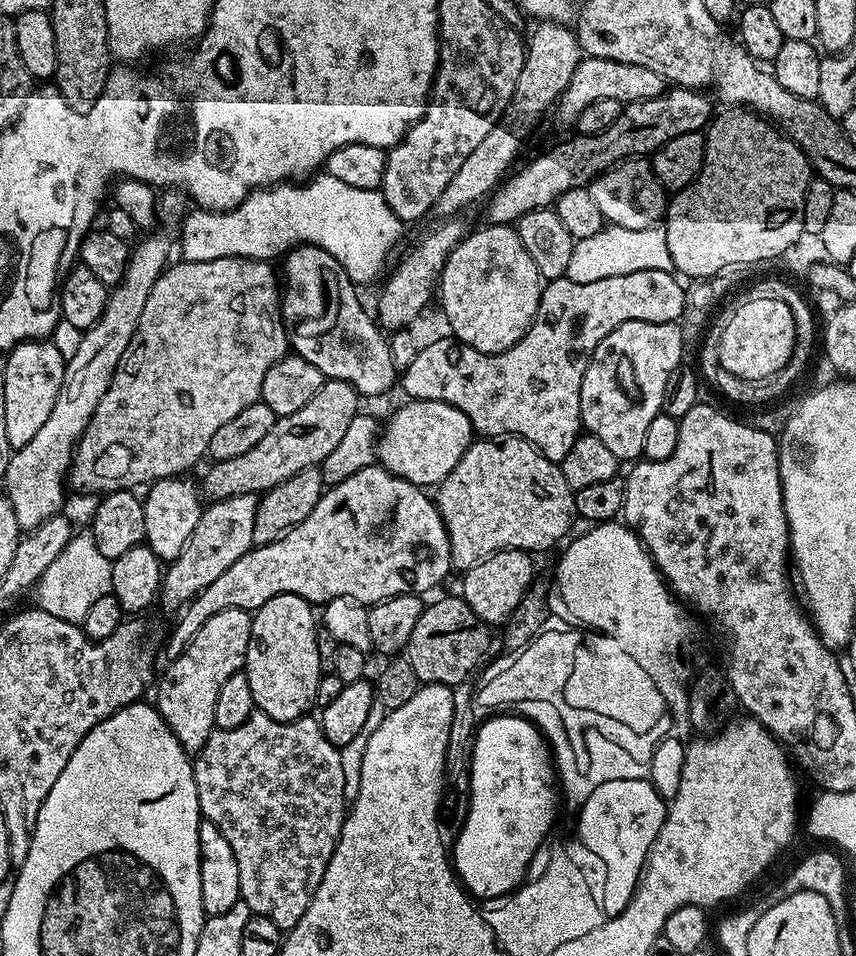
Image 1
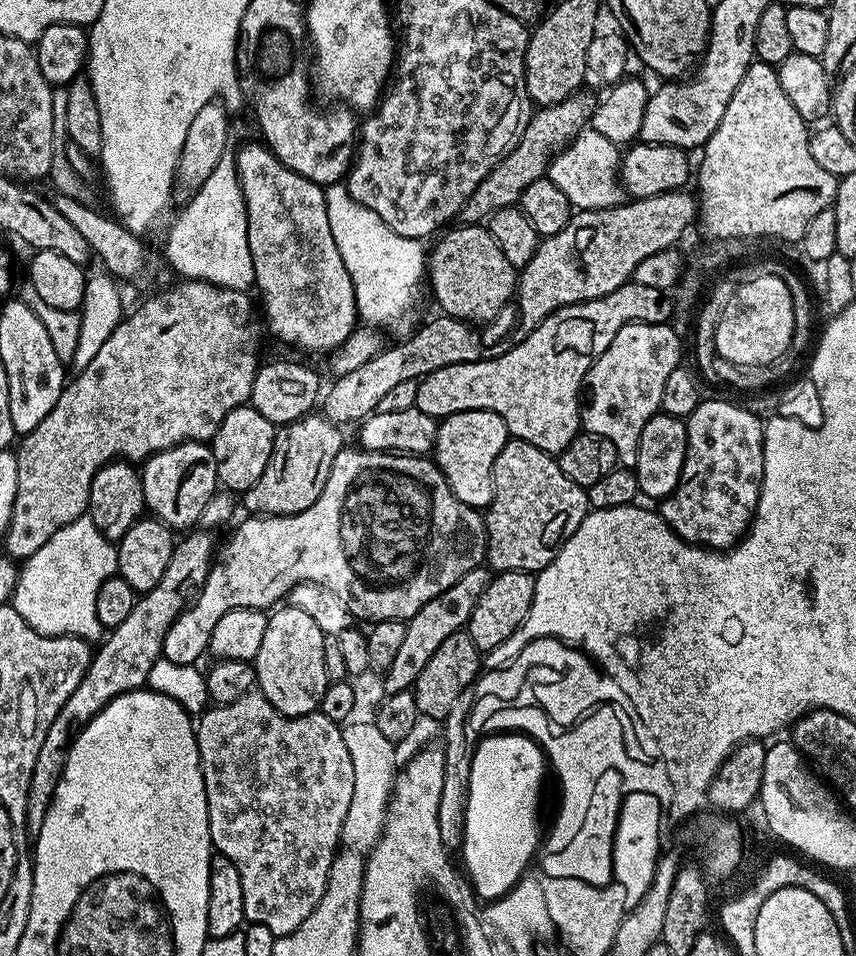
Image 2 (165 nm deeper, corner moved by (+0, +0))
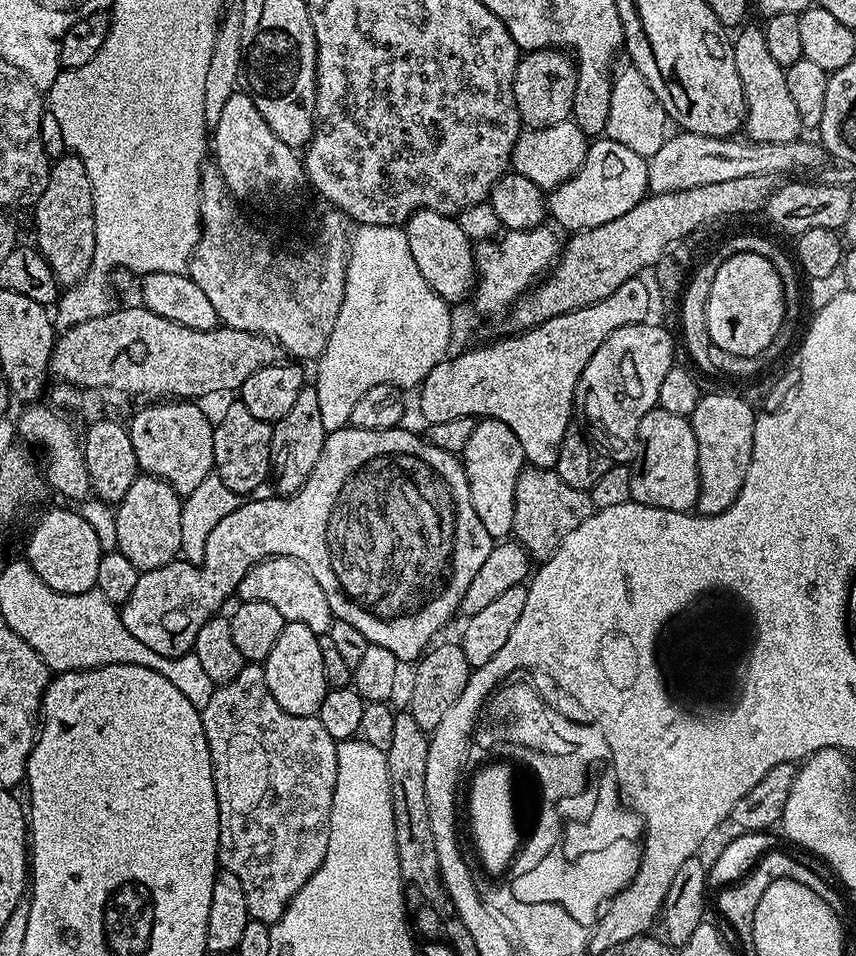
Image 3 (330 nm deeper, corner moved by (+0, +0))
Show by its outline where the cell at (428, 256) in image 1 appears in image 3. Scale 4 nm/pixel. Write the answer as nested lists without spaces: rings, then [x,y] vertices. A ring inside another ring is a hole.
[[[137,306],[137,308],[120,308],[102,314],[98,318],[90,318],[90,322],[82,322],[73,328],[63,329],[57,335],[56,343],[52,345],[52,363],[50,372],[57,381],[74,384],[77,388],[85,390],[97,390],[96,388],[113,388],[116,392],[133,392],[136,396],[148,396],[144,398],[200,398],[196,396],[212,396],[215,392],[232,392],[235,393],[242,386],[242,382],[246,382],[246,378],[250,378],[250,374],[254,374],[254,370],[265,368],[271,364],[277,363],[281,359],[282,349],[276,341],[269,336],[259,336],[253,332],[246,330],[234,330],[217,326],[210,330],[190,330],[186,326],[182,326],[178,322],[170,322],[166,318],[162,318],[158,314],[154,314],[149,308]]]

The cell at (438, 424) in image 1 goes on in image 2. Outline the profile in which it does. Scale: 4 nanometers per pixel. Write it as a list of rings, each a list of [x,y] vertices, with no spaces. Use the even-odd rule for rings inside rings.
[[[466,410],[443,417],[436,425],[434,463],[442,470],[454,498],[477,510],[487,509],[492,500],[494,458],[509,440],[508,427],[490,410]]]

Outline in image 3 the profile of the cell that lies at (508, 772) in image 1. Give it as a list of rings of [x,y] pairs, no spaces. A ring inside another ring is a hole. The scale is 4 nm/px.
[[[502,764],[497,768],[488,768],[483,775],[478,775],[468,788],[472,840],[481,864],[490,874],[505,873],[511,867],[520,848],[520,837],[518,838],[520,826],[512,814],[508,791],[510,791],[510,774]]]

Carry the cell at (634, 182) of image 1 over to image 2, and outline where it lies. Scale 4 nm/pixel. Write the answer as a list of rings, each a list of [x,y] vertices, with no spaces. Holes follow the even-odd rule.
[[[585,127],[578,133],[576,137],[568,143],[567,146],[560,149],[551,160],[548,161],[548,170],[546,173],[547,179],[554,182],[554,186],[558,186],[558,190],[562,190],[562,194],[566,194],[566,198],[572,203],[573,209],[583,210],[585,208],[612,208],[616,204],[623,204],[626,200],[626,193],[624,191],[624,185],[620,182],[620,161],[622,159],[621,149],[614,143],[610,142],[610,138],[602,138],[602,134],[598,134],[592,127]]]

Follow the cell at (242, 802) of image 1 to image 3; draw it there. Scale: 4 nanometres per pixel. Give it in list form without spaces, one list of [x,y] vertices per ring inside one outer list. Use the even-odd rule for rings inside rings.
[[[256,662],[245,663],[242,670],[238,670],[238,678],[234,682],[219,685],[213,691],[212,697],[200,713],[202,726],[206,734],[206,742],[212,759],[212,777],[214,790],[218,798],[218,818],[220,819],[220,837],[218,838],[218,864],[221,869],[230,874],[235,874],[238,882],[242,882],[242,894],[246,894],[246,910],[249,917],[266,925],[274,925],[286,910],[286,906],[310,882],[314,870],[322,866],[322,858],[326,858],[326,846],[330,842],[330,806],[334,806],[334,782],[338,770],[338,754],[336,753],[337,741],[330,738],[330,733],[322,727],[319,715],[299,716],[290,714],[274,702],[274,694],[270,694],[270,686],[266,686],[266,674],[263,667]]]

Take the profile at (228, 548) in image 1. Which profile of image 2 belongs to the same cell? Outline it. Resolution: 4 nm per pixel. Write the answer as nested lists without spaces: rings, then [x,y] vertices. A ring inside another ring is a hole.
[[[192,530],[185,540],[175,541],[170,554],[170,566],[166,566],[166,574],[162,574],[162,582],[154,586],[154,590],[143,593],[137,599],[134,610],[122,621],[122,626],[111,629],[106,639],[95,649],[90,666],[78,682],[78,690],[66,698],[62,710],[58,710],[58,718],[50,722],[50,730],[46,730],[46,739],[38,750],[38,758],[34,762],[34,774],[30,774],[30,794],[26,798],[26,834],[29,841],[35,842],[42,830],[42,822],[46,822],[46,814],[52,805],[54,790],[62,778],[62,770],[68,761],[65,751],[74,737],[84,725],[105,708],[110,701],[127,692],[143,689],[148,682],[151,667],[162,656],[164,639],[170,626],[180,613],[187,609],[190,601],[206,582],[212,562],[218,552],[218,543],[208,530]]]

